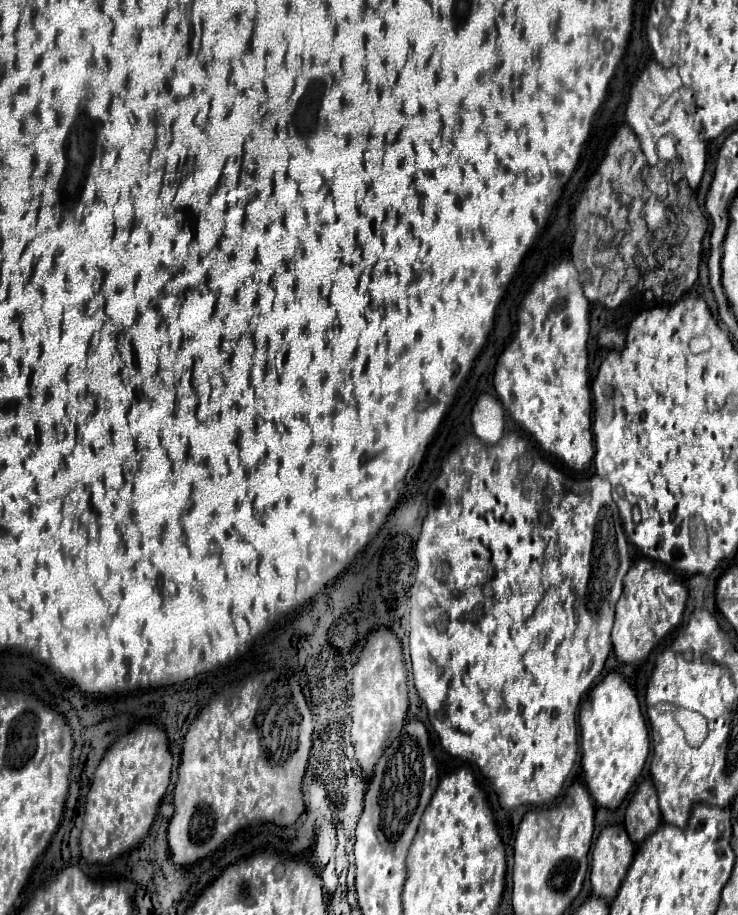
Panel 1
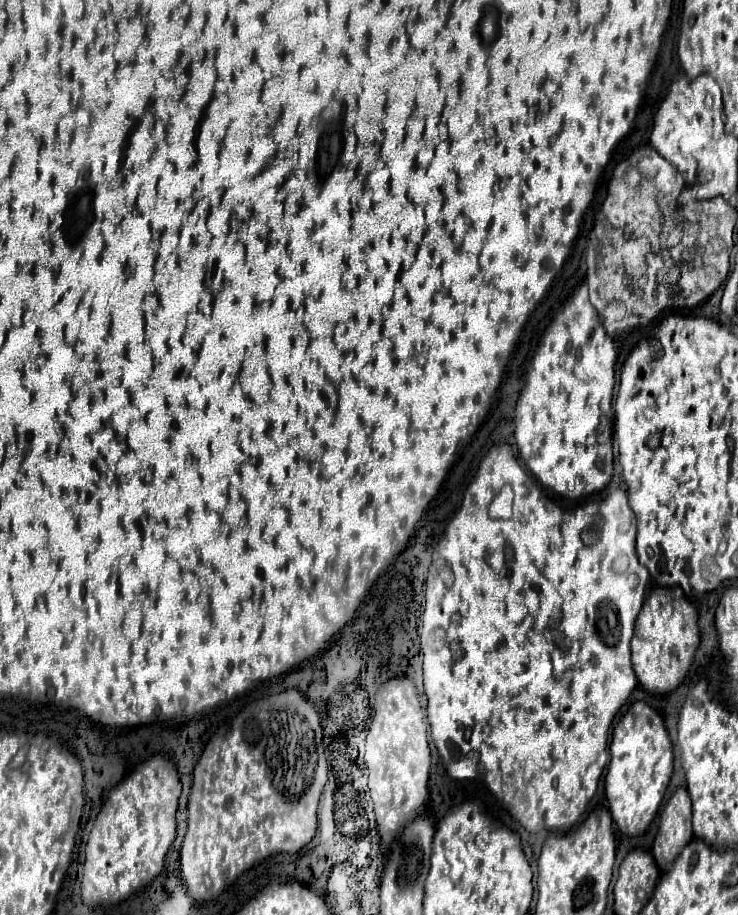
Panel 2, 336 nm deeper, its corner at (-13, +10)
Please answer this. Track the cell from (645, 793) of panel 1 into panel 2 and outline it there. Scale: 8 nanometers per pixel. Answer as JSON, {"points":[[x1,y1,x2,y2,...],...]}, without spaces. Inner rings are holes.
{"points":[[677,788,663,808,659,830,653,842,653,856,661,872,667,872,673,866,689,840,693,840,691,802,687,790]]}

